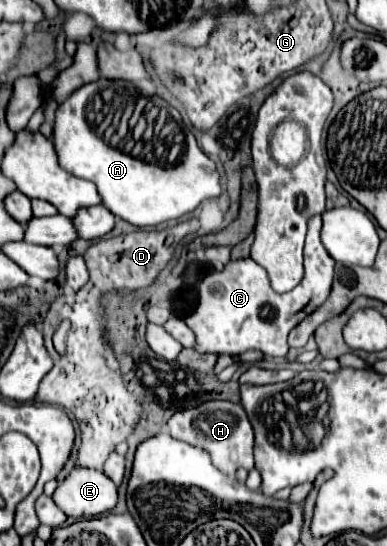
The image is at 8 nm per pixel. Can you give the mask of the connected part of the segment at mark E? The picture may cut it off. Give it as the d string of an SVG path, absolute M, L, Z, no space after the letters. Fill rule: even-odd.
M76 467L64 483L58 485L54 501L68 517L92 519L116 507L118 487L104 471Z

